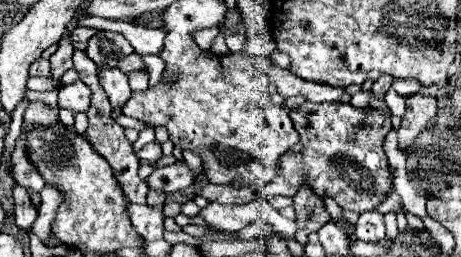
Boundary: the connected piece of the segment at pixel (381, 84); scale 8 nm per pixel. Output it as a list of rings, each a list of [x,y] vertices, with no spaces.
[[[380,76],[374,84],[372,84],[372,98],[376,98],[376,100],[384,100],[384,94],[386,94],[386,90],[390,88],[390,84],[392,84],[392,76]]]

